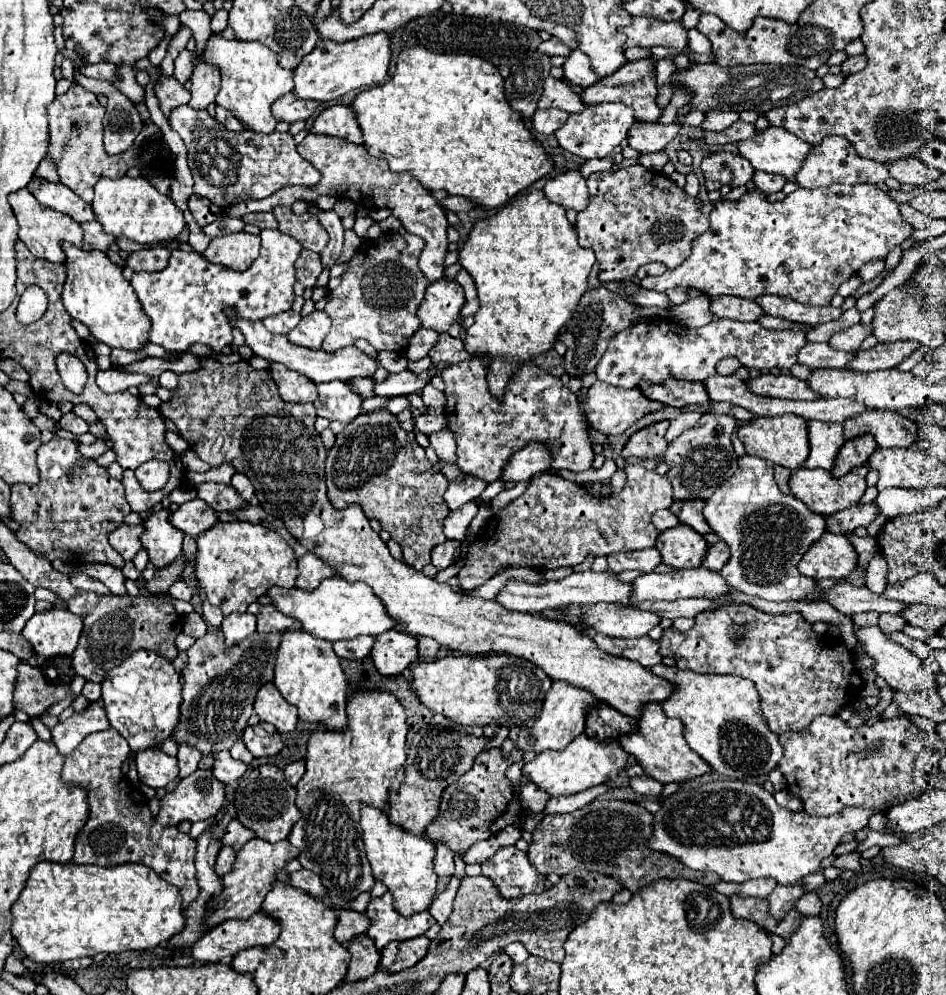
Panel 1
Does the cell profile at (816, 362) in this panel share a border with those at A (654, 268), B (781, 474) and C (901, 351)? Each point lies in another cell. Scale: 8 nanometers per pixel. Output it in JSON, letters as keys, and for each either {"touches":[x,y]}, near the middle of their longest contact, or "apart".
{"A":"apart","B":"apart","C":{"touches":[853,359]}}

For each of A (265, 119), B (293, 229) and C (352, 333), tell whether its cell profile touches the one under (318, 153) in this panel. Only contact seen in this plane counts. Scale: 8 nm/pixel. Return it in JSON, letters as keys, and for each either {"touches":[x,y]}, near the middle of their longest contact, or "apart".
{"A":"apart","B":{"touches":[279,205]},"C":{"touches":[420,254]}}

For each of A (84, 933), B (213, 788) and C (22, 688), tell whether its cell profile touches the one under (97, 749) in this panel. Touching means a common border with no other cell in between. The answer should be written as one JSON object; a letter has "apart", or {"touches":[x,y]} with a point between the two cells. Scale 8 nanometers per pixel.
{"A":{"touches":[142,865]},"B":{"touches":[161,826]},"C":"apart"}

